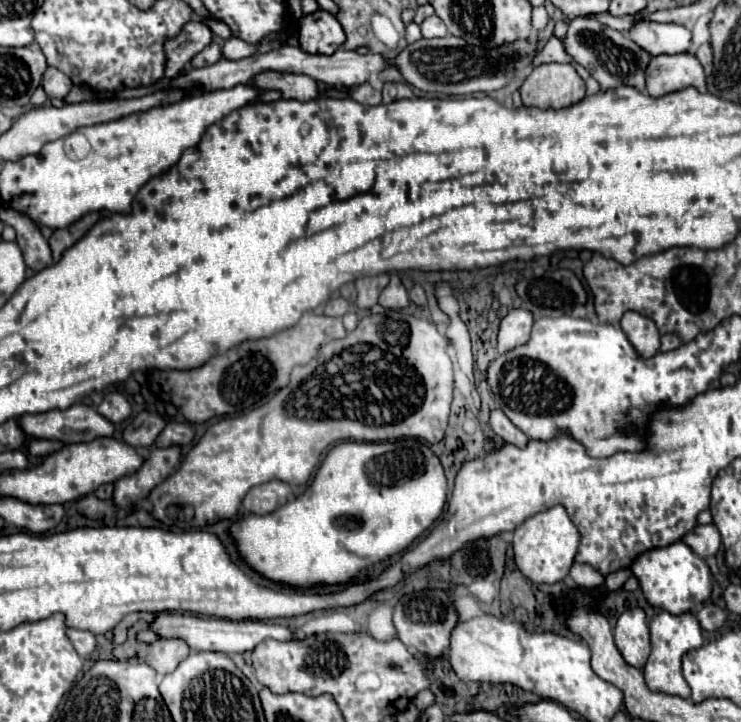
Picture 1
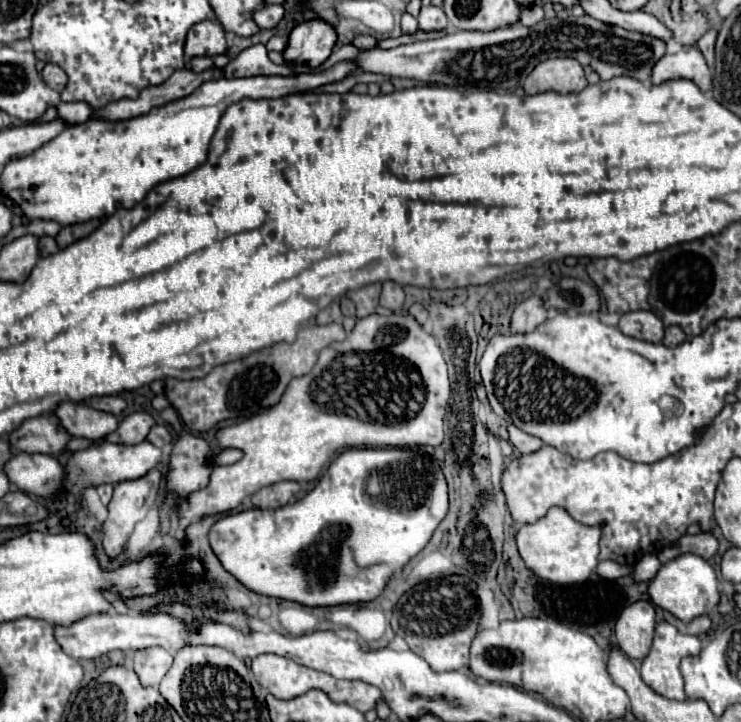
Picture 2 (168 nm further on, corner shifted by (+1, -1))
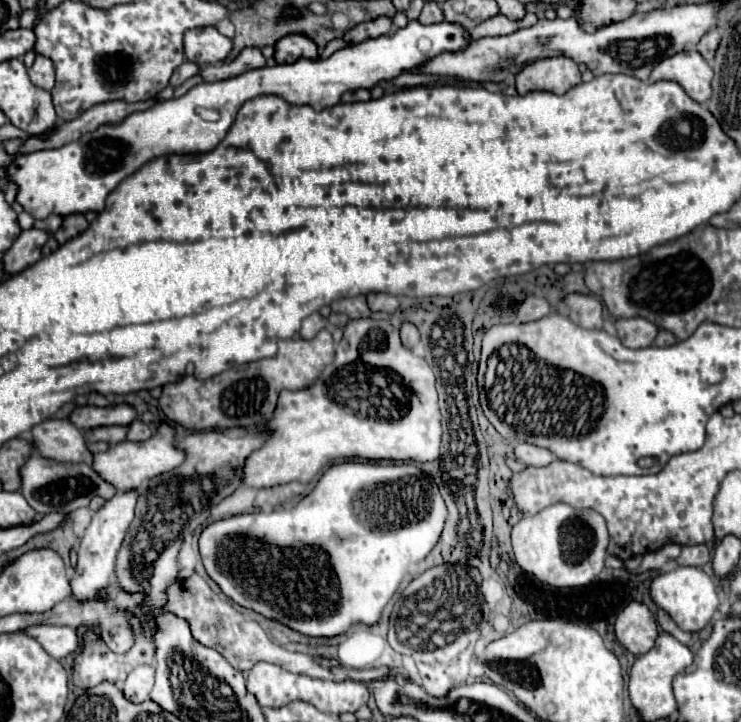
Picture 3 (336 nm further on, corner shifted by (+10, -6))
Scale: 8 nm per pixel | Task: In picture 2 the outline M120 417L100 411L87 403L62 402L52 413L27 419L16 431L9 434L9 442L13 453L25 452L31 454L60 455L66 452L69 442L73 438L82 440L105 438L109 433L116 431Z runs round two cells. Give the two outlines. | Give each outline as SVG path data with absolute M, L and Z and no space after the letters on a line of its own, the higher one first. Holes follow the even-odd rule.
M62 402L53 411L72 438L82 440L105 438L116 431L120 417L100 411L87 403Z
M53 412L27 419L8 438L13 453L41 453L52 456L66 452L69 442L73 440Z

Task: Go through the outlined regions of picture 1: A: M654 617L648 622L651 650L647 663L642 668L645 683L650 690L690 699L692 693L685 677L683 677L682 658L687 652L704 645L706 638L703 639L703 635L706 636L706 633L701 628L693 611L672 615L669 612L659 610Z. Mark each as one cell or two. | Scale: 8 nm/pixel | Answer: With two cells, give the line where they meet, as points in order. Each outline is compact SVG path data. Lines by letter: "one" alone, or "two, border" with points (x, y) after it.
A: one

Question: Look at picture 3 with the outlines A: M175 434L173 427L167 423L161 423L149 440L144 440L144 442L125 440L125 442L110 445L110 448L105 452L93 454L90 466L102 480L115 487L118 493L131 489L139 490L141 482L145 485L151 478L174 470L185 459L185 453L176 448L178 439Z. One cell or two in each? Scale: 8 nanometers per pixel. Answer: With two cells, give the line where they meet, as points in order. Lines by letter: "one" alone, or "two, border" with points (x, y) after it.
A: one

